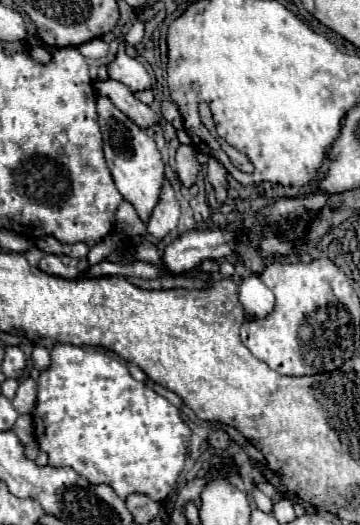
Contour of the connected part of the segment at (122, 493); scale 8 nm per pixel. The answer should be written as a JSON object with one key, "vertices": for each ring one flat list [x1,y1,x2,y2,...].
{"vertices":[[58,344,50,352,50,358,50,368,40,372,36,382,38,400,32,412,38,446,48,454,50,464,70,466,94,486,108,484,122,500,134,492,146,494,156,502,164,500,176,488,190,438,190,428,180,416,180,410,146,384,136,382,126,362,110,352]]}

